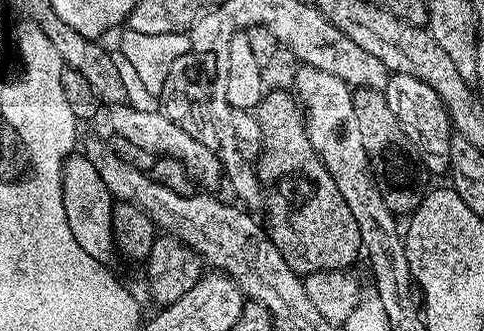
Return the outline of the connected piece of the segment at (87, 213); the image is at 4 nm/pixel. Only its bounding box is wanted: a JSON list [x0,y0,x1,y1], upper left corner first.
[62,155,117,263]

